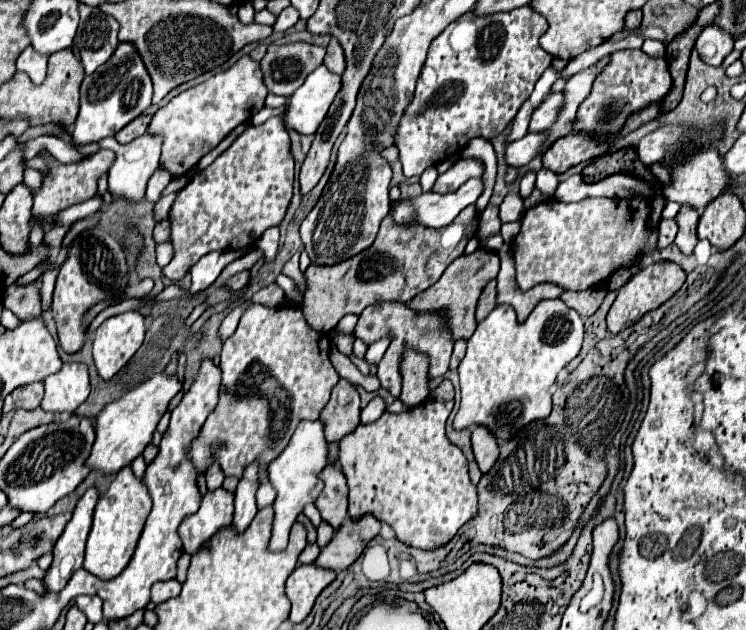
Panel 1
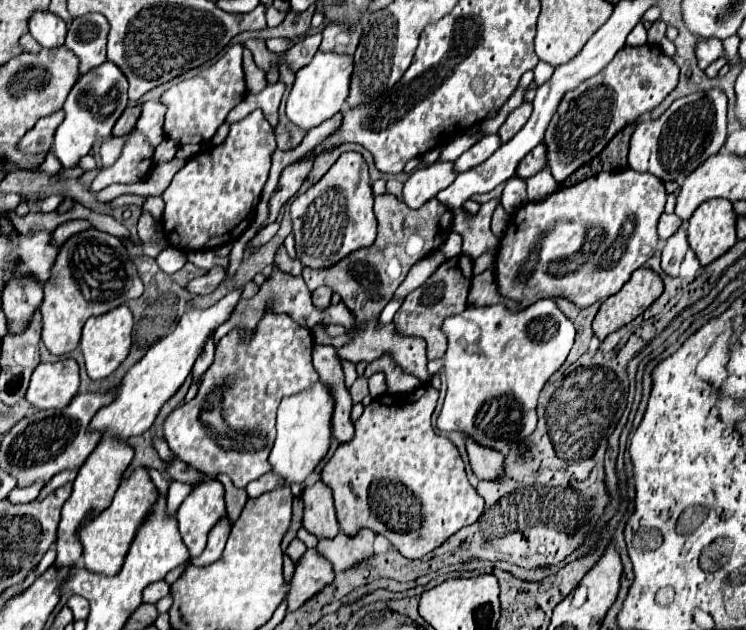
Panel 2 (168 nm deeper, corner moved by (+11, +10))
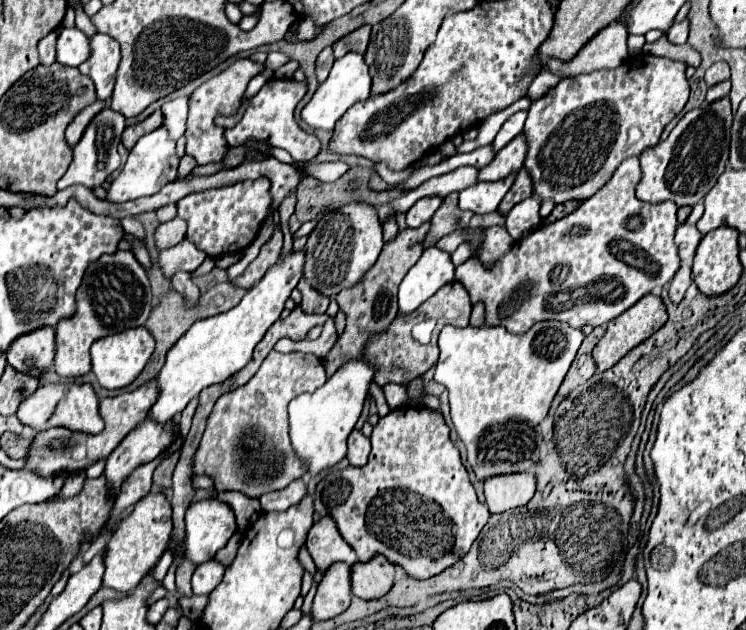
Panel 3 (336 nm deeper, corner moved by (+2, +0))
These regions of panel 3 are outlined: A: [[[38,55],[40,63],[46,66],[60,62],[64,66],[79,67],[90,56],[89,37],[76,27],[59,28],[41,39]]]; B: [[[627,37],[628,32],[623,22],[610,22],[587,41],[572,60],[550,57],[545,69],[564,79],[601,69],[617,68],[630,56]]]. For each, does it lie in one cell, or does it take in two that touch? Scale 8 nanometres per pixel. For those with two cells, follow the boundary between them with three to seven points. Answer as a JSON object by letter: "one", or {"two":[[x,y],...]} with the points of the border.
{"A":{"two":[[59,30],[55,41],[56,61]]},"B":"one"}

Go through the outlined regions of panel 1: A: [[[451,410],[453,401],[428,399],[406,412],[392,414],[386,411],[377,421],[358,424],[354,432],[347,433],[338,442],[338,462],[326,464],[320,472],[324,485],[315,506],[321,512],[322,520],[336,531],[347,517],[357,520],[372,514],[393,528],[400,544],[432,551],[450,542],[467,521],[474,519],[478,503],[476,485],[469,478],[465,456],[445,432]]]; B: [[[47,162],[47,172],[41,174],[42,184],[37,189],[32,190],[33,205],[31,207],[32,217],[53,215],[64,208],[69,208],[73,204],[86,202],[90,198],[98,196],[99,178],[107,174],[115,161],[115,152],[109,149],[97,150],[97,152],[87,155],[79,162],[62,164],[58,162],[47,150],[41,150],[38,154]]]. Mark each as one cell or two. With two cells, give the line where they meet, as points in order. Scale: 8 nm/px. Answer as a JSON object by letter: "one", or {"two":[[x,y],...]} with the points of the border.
{"A":{"two":[[337,462],[346,480],[348,516]]},"B":"one"}

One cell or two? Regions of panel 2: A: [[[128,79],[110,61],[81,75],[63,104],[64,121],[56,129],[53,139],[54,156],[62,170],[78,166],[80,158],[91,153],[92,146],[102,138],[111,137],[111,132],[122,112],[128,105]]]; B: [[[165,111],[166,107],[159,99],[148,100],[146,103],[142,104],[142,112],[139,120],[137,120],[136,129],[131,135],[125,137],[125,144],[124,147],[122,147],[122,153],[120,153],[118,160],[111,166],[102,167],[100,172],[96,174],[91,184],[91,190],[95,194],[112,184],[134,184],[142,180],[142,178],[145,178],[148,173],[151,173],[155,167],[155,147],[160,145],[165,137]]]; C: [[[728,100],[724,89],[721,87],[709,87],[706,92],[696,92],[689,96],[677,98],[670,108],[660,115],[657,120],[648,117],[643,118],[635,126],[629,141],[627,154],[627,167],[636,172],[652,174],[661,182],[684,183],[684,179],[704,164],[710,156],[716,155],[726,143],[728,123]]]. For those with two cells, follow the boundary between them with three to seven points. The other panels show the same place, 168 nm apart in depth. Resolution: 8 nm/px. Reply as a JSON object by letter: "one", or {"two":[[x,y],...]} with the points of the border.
{"A":"one","B":{"two":[[135,131],[141,132],[154,147]]},"C":"one"}

